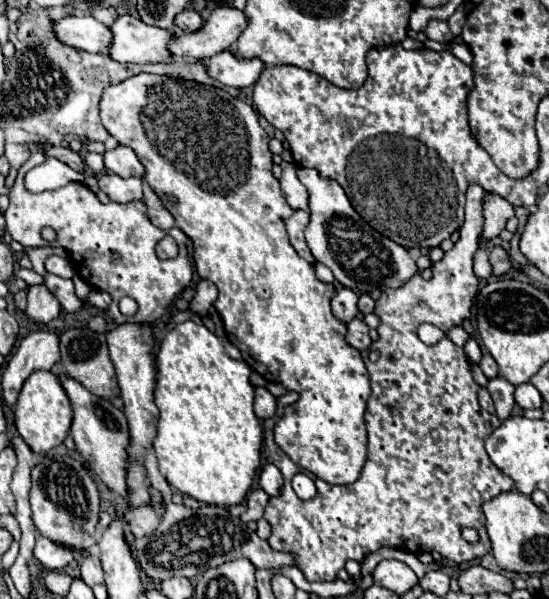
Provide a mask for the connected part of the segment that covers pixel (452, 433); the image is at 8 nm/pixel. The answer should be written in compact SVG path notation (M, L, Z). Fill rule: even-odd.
M470 184L466 192L466 220L460 228L460 240L454 244L450 252L444 254L440 262L434 264L434 274L430 280L422 276L412 276L400 288L382 290L380 300L376 302L376 314L380 316L378 334L380 340L372 342L372 346L362 352L364 364L370 372L372 394L368 398L366 408L366 428L368 428L368 458L362 470L362 476L348 486L330 486L328 482L308 474L318 494L312 500L300 500L292 490L290 482L296 472L302 472L298 464L294 464L274 442L272 426L282 416L282 410L296 400L296 394L288 392L278 398L276 416L264 422L264 454L270 464L274 464L284 476L284 490L280 496L270 498L264 510L264 520L272 526L272 534L268 544L276 552L286 552L294 556L296 568L302 570L308 582L332 582L336 580L338 570L344 568L346 560L364 560L368 554L390 546L404 552L420 554L420 552L438 552L442 558L462 564L476 558L482 558L490 552L490 540L484 528L482 504L496 498L502 492L512 488L510 476L506 476L500 468L496 468L484 448L486 438L500 426L500 420L482 410L476 394L478 384L470 372L470 360L464 354L464 348L458 348L452 340L442 338L434 346L426 346L420 342L416 328L422 322L430 322L440 330L450 330L452 326L462 326L464 318L470 318L472 298L478 292L478 278L472 272L472 258L478 248L478 236L482 232L482 198L484 188L480 184ZM464 528L478 530L478 542L470 544L462 538Z

